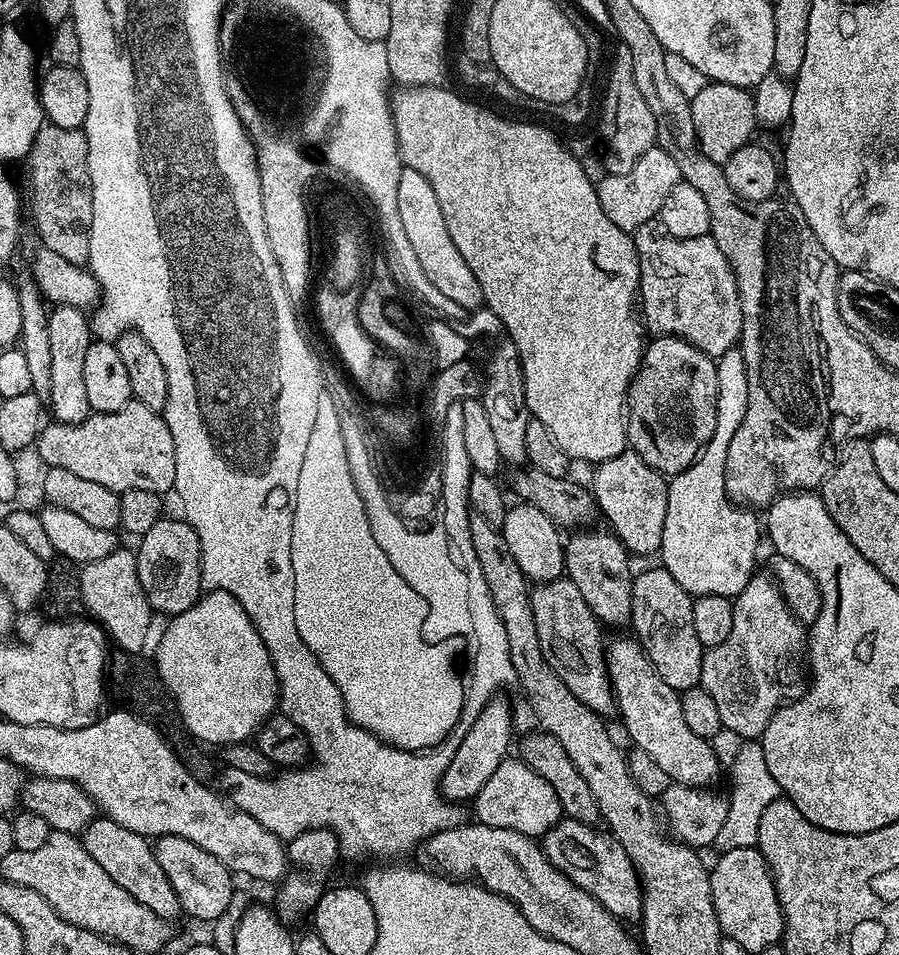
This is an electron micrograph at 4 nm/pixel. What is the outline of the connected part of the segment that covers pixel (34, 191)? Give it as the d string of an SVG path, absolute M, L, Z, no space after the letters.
M45 123L38 130L22 167L26 212L32 215L36 236L41 240L39 243L66 258L67 262L87 265L94 202L88 169L88 139L84 129L66 130L63 126Z

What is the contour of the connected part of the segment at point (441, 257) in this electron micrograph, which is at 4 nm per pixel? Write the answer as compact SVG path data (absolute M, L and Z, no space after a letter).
M404 166L398 178L398 214L402 221L402 230L406 230L406 238L418 258L418 266L422 266L422 274L430 278L430 282L457 309L465 308L471 314L485 307L482 286L478 278L466 266L466 258L458 254L458 246L454 246L454 238L450 238L450 230L446 230L446 218L442 218L442 206L438 206L438 194L434 194L434 186L418 170Z

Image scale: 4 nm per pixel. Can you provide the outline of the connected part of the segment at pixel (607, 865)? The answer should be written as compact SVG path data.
M562 818L542 838L544 857L552 863L562 874L566 874L582 890L586 890L595 900L600 900L606 910L621 922L639 921L642 907L642 889L640 887L640 876L634 870L634 862L630 854L618 843L607 831L591 824L583 824L577 820Z

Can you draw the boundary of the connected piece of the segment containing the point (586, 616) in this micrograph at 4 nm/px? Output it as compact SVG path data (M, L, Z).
M561 578L535 585L531 589L531 593L534 628L538 630L538 646L542 646L542 654L546 658L546 662L550 662L554 674L558 674L558 678L562 678L566 690L570 690L570 694L574 694L574 698L578 698L578 702L582 702L582 706L586 706L601 718L608 718L611 712L613 715L614 693L612 680L608 677L606 640L605 637L600 637L602 625L590 610L590 606L586 606L586 601L583 600L578 586L574 586L574 582L570 582L566 578Z

